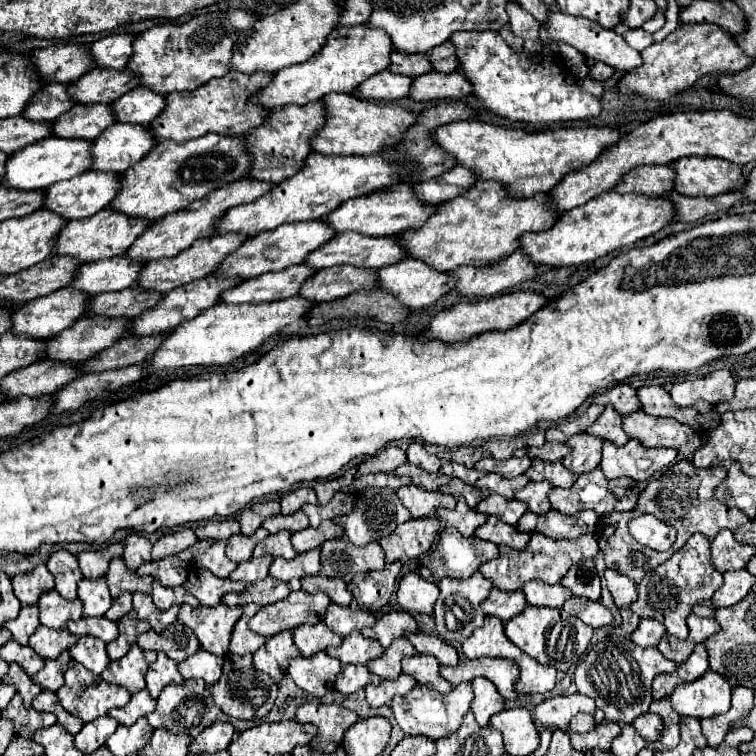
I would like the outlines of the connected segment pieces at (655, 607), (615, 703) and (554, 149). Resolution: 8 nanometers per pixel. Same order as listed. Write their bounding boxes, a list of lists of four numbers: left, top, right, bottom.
[[631,532,723,638],[575,636,677,724],[433,120,619,198]]

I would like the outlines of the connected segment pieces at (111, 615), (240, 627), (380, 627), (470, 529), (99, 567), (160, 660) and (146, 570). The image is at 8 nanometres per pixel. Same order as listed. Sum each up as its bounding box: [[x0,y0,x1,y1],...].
[[105,592,133,622],[229,604,267,654],[363,612,417,648],[437,498,487,536],[77,542,123,578],[145,652,183,696],[137,556,187,588]]

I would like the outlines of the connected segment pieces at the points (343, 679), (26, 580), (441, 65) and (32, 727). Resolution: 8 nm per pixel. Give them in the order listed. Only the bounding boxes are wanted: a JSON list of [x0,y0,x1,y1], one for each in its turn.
[[335,664,381,694],[11,566,53,606],[429,42,457,74],[1,694,43,738]]

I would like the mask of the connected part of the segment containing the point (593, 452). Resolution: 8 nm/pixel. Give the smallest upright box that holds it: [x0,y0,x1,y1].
[563,434,601,474]

